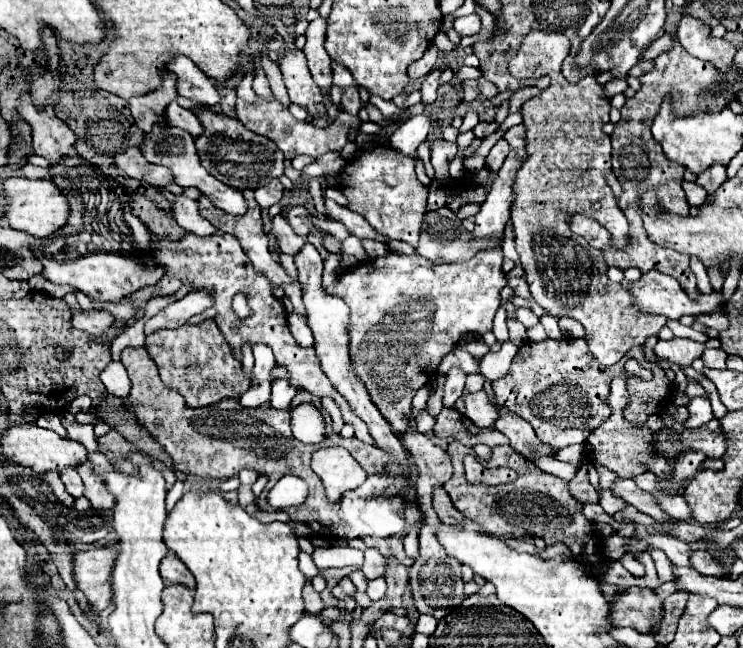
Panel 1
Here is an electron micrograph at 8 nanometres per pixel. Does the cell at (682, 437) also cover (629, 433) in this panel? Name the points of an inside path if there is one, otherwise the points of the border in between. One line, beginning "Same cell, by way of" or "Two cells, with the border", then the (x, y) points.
Two cells, with the border (661, 415), (661, 419), (664, 423), (664, 428), (662, 428), (661, 431), (659, 431), (656, 435), (656, 447), (667, 459), (669, 459)

